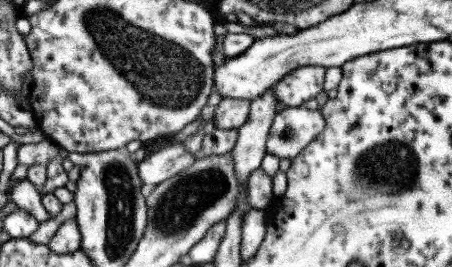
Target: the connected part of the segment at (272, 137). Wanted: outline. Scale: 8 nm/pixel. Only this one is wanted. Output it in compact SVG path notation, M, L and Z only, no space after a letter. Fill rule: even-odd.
M301 105L284 107L282 110L276 111L266 138L265 152L273 154L279 159L293 159L300 153L300 150L304 149L316 137L316 134L323 130L323 118L324 116L318 109L308 110Z

